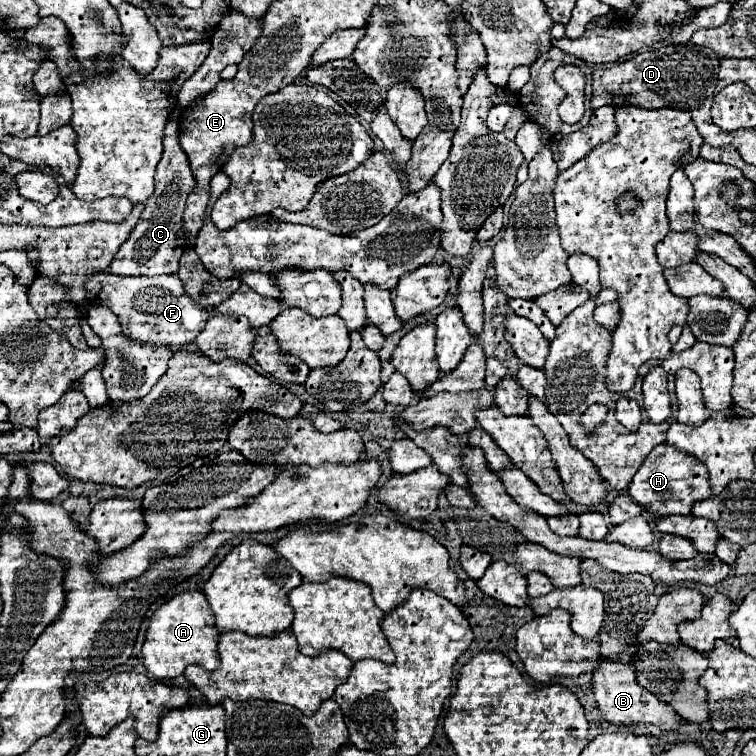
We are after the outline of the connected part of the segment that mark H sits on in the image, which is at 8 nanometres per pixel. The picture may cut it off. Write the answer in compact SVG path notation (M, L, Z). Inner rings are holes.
M667 443L657 445L635 473L629 485L629 495L651 513L651 521L659 519L661 515L689 515L693 503L711 497L707 467L691 459L691 455L671 449Z

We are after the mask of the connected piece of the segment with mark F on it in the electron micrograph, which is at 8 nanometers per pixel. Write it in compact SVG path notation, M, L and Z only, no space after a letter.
M97 273L87 281L87 297L87 303L91 305L109 305L119 317L125 335L137 343L155 347L167 345L171 349L181 349L183 345L195 341L209 319L209 313L185 293L177 275L119 277L111 273Z

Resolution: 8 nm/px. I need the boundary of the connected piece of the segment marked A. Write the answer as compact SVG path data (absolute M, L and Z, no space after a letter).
M185 591L163 603L151 617L151 627L147 629L147 639L143 645L145 669L157 679L175 679L187 665L201 665L215 671L219 667L217 641L219 631L215 627L215 615L205 595L199 591Z

